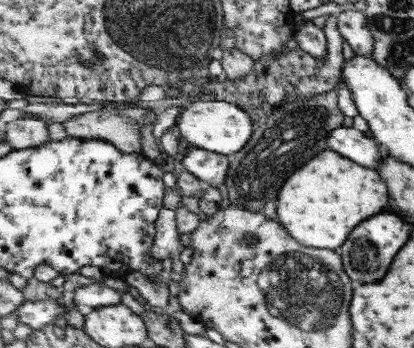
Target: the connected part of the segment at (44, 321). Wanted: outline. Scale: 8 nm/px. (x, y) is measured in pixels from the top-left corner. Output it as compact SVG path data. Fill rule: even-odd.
M59 300L24 301L16 310L19 322L30 326L33 330L44 329L54 325L54 320L63 314L65 306Z

